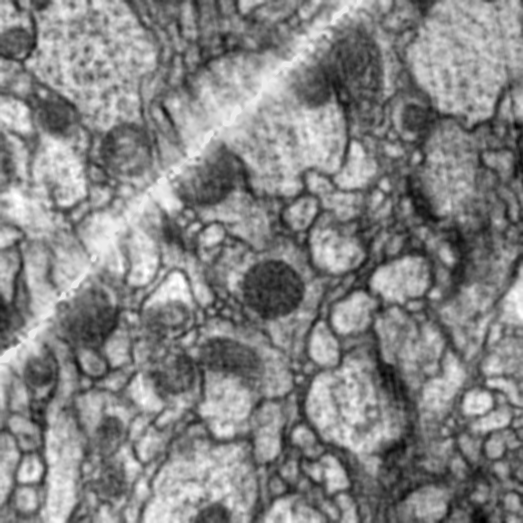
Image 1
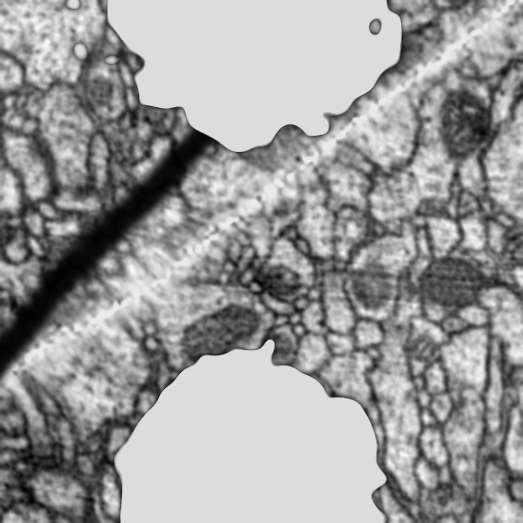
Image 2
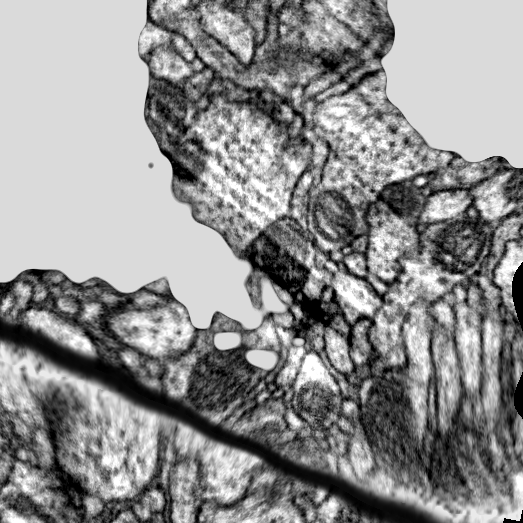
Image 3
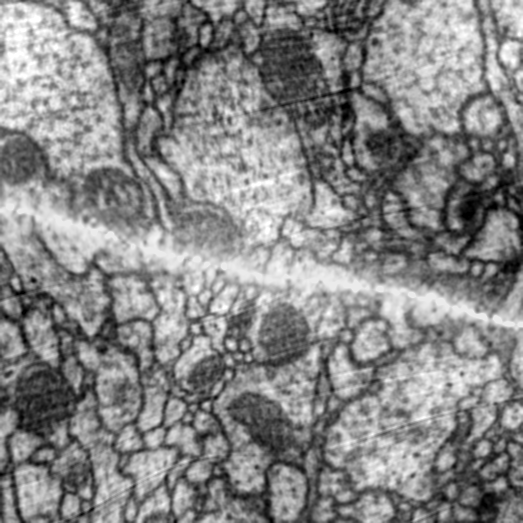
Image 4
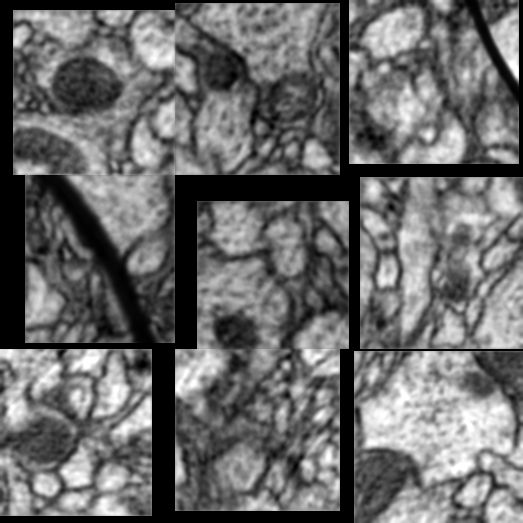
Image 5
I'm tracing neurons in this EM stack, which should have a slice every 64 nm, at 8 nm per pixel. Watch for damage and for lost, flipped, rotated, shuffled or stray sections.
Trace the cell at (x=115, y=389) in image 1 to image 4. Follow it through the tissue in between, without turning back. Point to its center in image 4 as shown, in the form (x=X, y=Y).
(x=154, y=439)

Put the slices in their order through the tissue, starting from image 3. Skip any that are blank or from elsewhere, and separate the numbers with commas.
3, 1, 5, 2, 4

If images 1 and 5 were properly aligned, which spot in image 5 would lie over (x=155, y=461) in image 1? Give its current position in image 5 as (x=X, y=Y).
(x=499, y=269)

